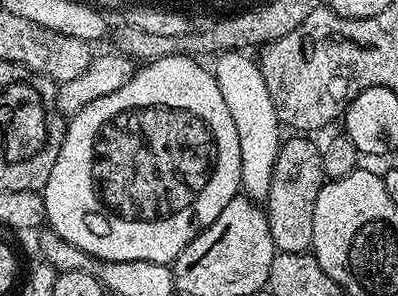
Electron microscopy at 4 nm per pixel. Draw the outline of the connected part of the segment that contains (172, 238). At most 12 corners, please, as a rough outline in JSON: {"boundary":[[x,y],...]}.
{"boundary":[[145,61],[67,123],[51,233],[177,256],[237,197],[213,71]]}

